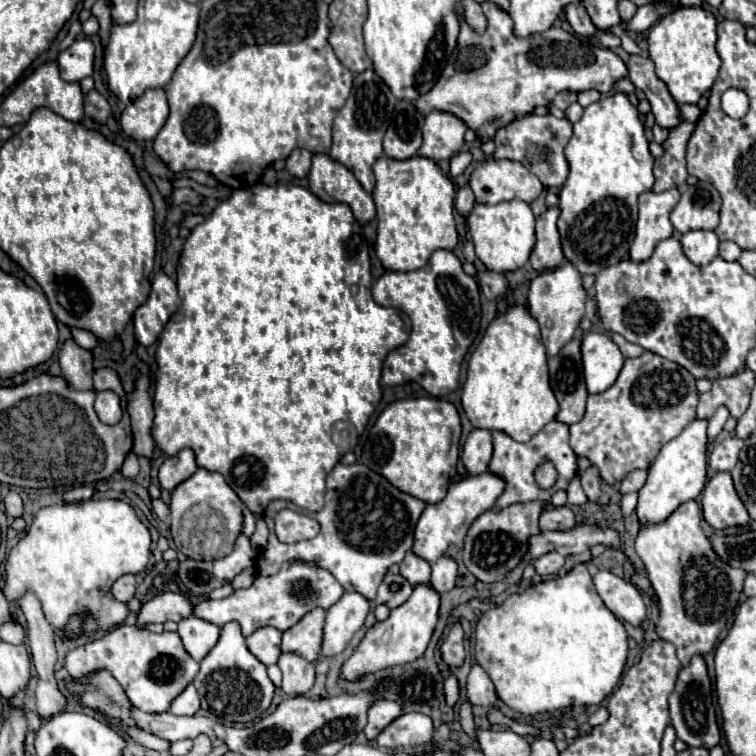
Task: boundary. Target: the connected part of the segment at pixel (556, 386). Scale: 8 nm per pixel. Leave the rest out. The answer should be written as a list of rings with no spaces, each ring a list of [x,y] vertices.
[[[574,337],[570,343],[562,347],[562,351],[554,357],[548,357],[550,367],[550,385],[558,399],[560,411],[556,415],[558,421],[572,425],[584,417],[586,411],[586,385],[584,385],[584,369],[582,369],[582,341]]]

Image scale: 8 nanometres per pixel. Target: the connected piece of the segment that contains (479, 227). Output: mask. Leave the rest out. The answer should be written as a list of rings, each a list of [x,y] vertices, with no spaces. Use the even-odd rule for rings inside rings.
[[[520,199],[504,201],[498,205],[488,205],[488,203],[476,201],[472,213],[466,217],[478,259],[488,269],[494,269],[498,273],[514,271],[528,261],[530,249],[534,247],[534,221],[536,221],[536,217],[534,217],[530,205]]]

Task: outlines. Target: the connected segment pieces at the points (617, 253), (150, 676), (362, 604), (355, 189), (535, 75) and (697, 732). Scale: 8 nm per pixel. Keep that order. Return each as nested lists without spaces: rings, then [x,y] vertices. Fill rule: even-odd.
[[[612,93],[600,101],[588,105],[580,121],[574,123],[574,135],[568,141],[566,159],[570,165],[570,175],[560,191],[560,239],[564,257],[578,265],[582,275],[596,275],[600,269],[616,265],[628,257],[630,243],[634,239],[634,229],[638,221],[638,195],[650,191],[654,185],[654,157],[648,149],[648,139],[644,135],[644,125],[638,117],[638,109],[630,103],[626,93]]]
[[[122,623],[110,629],[104,637],[76,647],[66,655],[66,671],[74,679],[100,669],[112,673],[134,707],[146,713],[164,713],[168,711],[170,701],[194,679],[194,673],[198,673],[198,663],[186,653],[178,633],[152,633],[148,629],[138,629]]]
[[[346,591],[338,603],[328,609],[324,625],[322,655],[336,655],[344,651],[352,635],[364,625],[366,615],[372,609],[372,601],[364,599],[362,593]]]
[[[318,153],[312,157],[312,169],[308,173],[310,191],[318,193],[322,201],[342,201],[350,205],[354,217],[360,223],[368,223],[374,219],[376,209],[372,195],[364,191],[354,173],[346,169],[342,163],[332,159],[326,153]]]
[[[482,3],[482,9],[484,9],[484,15],[488,17],[488,27],[486,27],[484,35],[478,35],[464,23],[462,7],[458,5],[458,13],[460,13],[460,21],[462,21],[458,45],[456,45],[446,69],[442,71],[438,83],[428,93],[418,97],[416,105],[418,105],[418,109],[422,109],[422,113],[430,113],[434,109],[450,111],[456,117],[460,117],[470,129],[474,129],[482,141],[488,141],[494,137],[494,131],[498,127],[508,125],[512,119],[530,113],[538,105],[550,103],[554,99],[554,95],[560,91],[580,93],[586,89],[596,89],[596,91],[606,95],[614,89],[616,81],[628,77],[628,69],[626,69],[624,61],[610,49],[584,43],[560,27],[552,27],[546,33],[536,33],[536,35],[530,35],[526,39],[516,39],[512,35],[512,21],[510,21],[510,15],[506,11],[502,11],[494,3]],[[472,47],[478,47],[480,55],[472,55],[470,53]],[[466,57],[484,57],[484,63],[478,67],[472,67],[472,69],[466,69]]]
[[[694,655],[692,661],[680,669],[676,687],[670,693],[670,717],[672,725],[676,729],[678,739],[682,739],[688,747],[714,747],[720,743],[720,727],[716,721],[716,709],[714,709],[714,695],[712,695],[712,683],[708,677],[706,661],[702,655]]]

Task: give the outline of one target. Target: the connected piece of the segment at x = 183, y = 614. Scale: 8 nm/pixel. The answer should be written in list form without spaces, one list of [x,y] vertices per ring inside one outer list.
[[[164,591],[154,595],[150,601],[142,605],[142,611],[138,615],[136,625],[144,627],[146,623],[164,623],[164,621],[180,621],[194,615],[194,603],[174,591]]]

